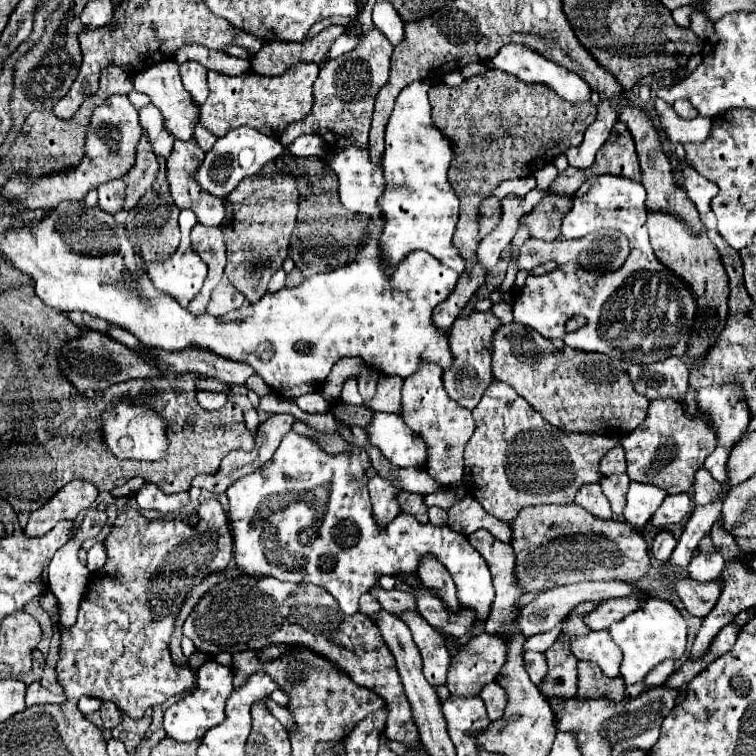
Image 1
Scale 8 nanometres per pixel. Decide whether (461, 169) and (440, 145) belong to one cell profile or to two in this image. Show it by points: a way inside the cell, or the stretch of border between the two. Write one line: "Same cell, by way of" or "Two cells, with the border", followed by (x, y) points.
Two cells, with the border (428, 92), (434, 124), (451, 141), (454, 141), (456, 150), (456, 157), (453, 159), (448, 176), (460, 201), (460, 215), (457, 224)

